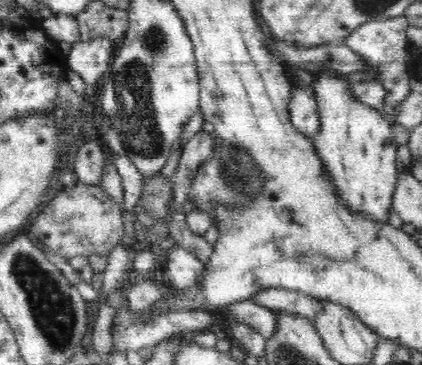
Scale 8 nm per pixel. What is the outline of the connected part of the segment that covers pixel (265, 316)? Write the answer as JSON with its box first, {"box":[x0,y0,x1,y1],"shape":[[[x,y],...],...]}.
{"box":[226,299,277,339],"shape":[[[241,299],[237,302],[231,303],[226,308],[226,316],[234,318],[232,323],[235,321],[241,321],[251,328],[255,329],[255,331],[261,333],[263,336],[266,336],[268,339],[277,332],[277,315],[271,309],[255,304],[255,302],[251,301],[251,299]]]}

